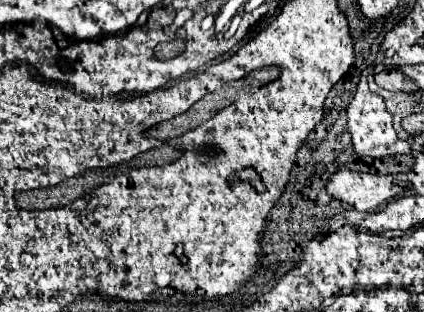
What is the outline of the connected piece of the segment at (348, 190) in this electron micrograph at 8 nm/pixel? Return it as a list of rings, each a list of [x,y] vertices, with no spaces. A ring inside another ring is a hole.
[[[337,172],[327,184],[327,192],[361,212],[373,212],[389,198],[401,194],[403,186],[399,180],[405,180],[401,174],[377,176],[377,174],[359,174],[359,172]]]

